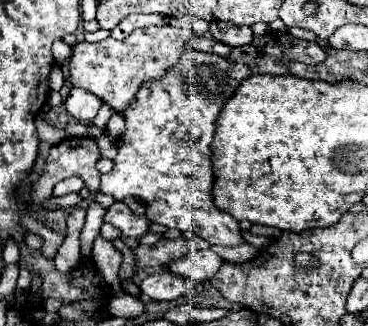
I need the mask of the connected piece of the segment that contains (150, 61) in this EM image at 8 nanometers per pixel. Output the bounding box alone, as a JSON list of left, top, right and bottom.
[68,25,192,113]

